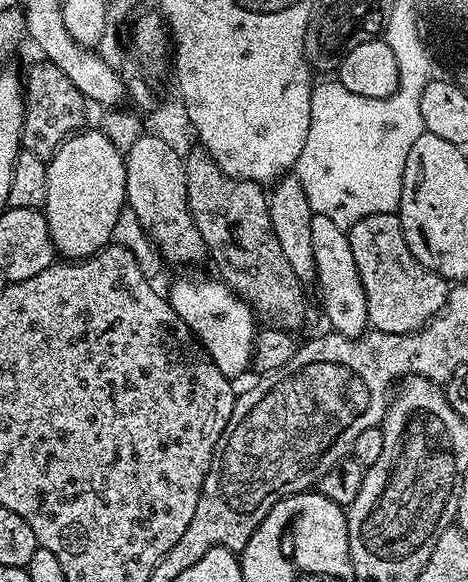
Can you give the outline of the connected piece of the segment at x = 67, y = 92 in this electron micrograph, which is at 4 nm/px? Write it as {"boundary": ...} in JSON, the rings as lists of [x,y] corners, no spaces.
{"boundary":[[[48,61],[40,62],[23,75],[25,116],[21,141],[24,150],[35,153],[40,159],[48,161],[64,145],[66,139],[70,139],[86,126],[87,101],[83,93],[79,93],[79,89],[71,85],[71,81],[63,74],[63,69],[59,69]]]}

